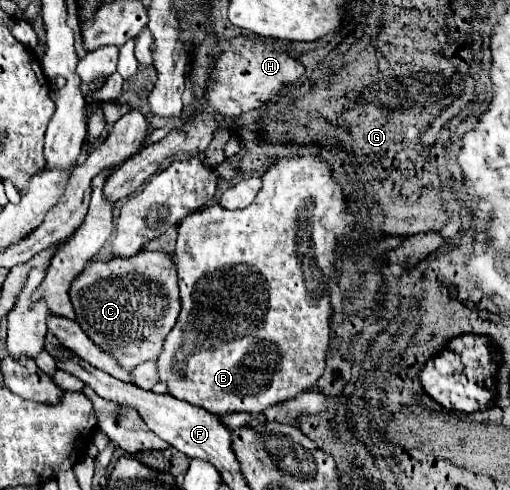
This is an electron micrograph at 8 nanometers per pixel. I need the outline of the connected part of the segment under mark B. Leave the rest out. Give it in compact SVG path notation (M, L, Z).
M293 155L283 157L277 163L273 163L265 175L261 177L263 185L255 197L255 201L245 209L229 211L221 207L219 203L213 203L209 207L203 207L189 217L185 217L179 223L179 235L177 235L177 271L179 271L179 289L181 289L181 313L177 319L177 325L165 339L165 349L161 357L157 359L161 381L169 385L169 395L189 401L197 407L209 409L211 413L229 413L229 411L247 411L247 413L265 413L269 407L297 397L301 391L313 387L317 379L321 377L325 369L325 357L327 357L327 345L329 345L329 323L331 323L331 287L329 279L335 275L335 261L339 255L339 247L345 243L345 237L355 229L357 219L347 207L347 193L343 191L341 183L335 179L331 165L323 161L317 155Z

